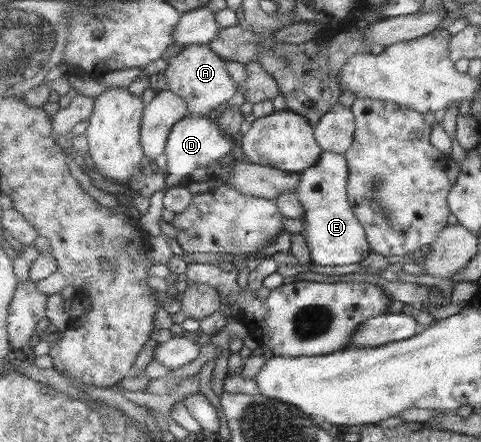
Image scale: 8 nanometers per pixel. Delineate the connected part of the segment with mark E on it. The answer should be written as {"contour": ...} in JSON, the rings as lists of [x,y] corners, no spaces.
{"contour":[[[324,151],[319,162],[301,174],[301,182],[297,189],[297,196],[304,208],[304,231],[301,235],[305,238],[310,251],[311,262],[319,266],[363,265],[371,254],[371,247],[367,240],[367,232],[360,220],[356,217],[354,208],[349,199],[348,178],[349,163],[345,154]]]}

